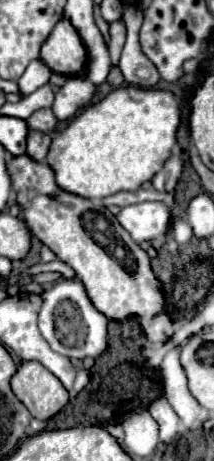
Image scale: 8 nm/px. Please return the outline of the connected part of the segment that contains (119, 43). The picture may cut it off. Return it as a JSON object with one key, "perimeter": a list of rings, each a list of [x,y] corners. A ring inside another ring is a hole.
{"perimeter":[[[111,22],[109,24],[109,52],[111,52],[111,62],[117,66],[119,56],[125,44],[125,24],[123,22]]]}

